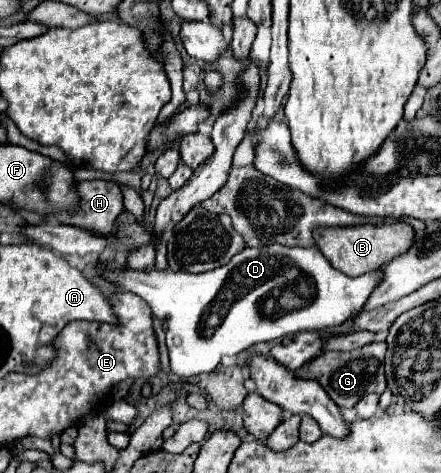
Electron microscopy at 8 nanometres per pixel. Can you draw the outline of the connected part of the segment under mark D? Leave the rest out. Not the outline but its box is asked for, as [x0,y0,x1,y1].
[96,243,382,383]

